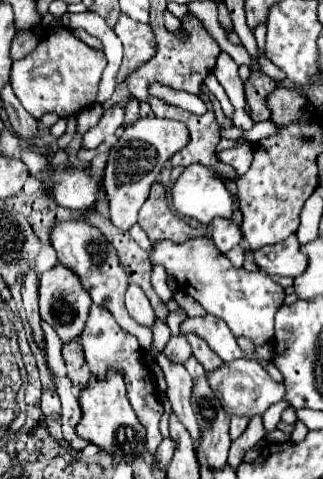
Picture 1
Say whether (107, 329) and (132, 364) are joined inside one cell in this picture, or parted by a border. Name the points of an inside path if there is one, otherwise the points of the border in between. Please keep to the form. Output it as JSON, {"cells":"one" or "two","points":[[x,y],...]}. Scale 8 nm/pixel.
{"cells":"one","points":[[110,354]]}

